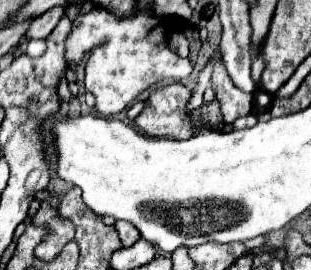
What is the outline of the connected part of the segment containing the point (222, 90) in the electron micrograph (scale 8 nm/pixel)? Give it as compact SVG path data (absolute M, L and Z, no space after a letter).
M216 64L214 72L212 72L212 86L216 90L216 98L222 104L222 116L226 124L232 124L236 118L240 116L248 116L252 112L252 104L254 104L254 96L238 90L230 76L226 74L224 64Z

